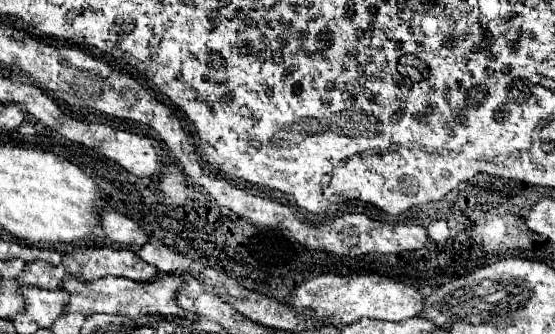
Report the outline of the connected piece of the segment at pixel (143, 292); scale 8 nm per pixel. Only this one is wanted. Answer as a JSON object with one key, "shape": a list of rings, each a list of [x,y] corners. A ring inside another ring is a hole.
{"shape":[[[165,274],[149,284],[117,276],[107,276],[95,282],[79,282],[75,278],[65,278],[63,288],[71,294],[71,300],[65,306],[65,310],[79,312],[83,316],[93,314],[123,314],[129,318],[141,318],[145,315],[185,316],[185,310],[177,308],[177,294],[183,288],[183,282],[175,274]]]}

